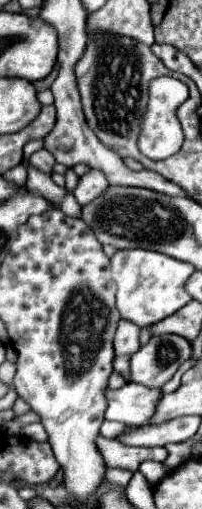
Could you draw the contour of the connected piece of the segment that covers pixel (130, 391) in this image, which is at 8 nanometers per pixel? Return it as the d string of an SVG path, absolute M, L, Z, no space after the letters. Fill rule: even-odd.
M125 383L121 389L105 389L107 397L107 411L105 419L125 423L127 427L143 427L157 401L161 399L161 391L145 389L137 383Z

